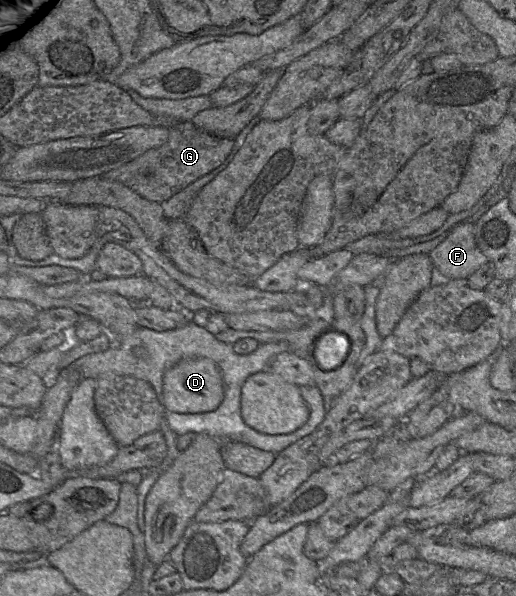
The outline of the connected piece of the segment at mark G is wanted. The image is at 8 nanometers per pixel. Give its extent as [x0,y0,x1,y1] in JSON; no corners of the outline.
[103,121,233,203]

